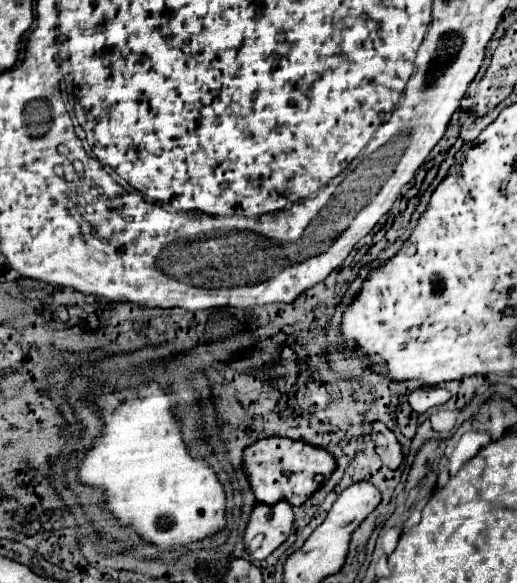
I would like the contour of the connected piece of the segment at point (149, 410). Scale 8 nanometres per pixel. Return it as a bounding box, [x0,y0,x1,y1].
[79,383,225,549]

